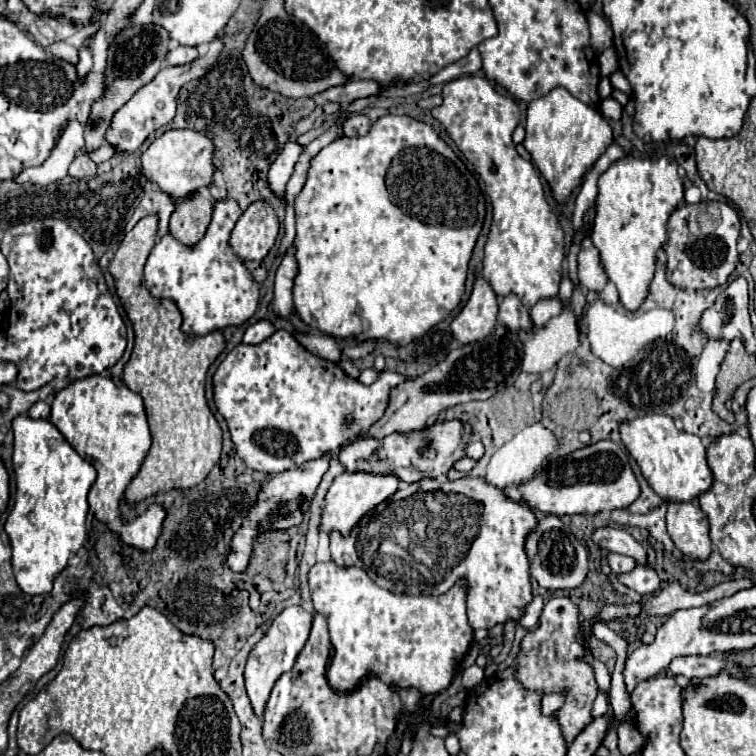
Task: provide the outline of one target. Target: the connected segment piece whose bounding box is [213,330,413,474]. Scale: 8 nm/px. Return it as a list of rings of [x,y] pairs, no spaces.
[[[277,330],[257,346],[235,346],[219,364],[213,386],[215,406],[229,424],[237,456],[253,470],[277,474],[333,452],[345,440],[367,432],[383,416],[391,388],[403,380],[413,378],[383,370],[373,384],[365,386],[339,368],[337,382],[335,362],[311,354],[287,330]]]

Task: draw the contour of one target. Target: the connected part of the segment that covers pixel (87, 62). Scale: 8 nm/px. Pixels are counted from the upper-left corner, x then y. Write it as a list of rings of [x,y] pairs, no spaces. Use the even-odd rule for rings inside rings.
[[[79,48],[79,62],[77,62],[79,76],[85,76],[91,68],[93,68],[93,52],[91,52],[91,48]]]

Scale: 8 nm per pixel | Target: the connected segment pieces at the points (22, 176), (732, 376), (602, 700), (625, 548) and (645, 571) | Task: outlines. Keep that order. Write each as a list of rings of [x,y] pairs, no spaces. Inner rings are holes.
[[[69,122],[51,156],[41,166],[25,168],[23,172],[19,172],[19,176],[15,176],[15,182],[47,186],[51,182],[65,178],[69,164],[73,162],[75,154],[81,148],[83,148],[83,126],[79,122]]]
[[[733,340],[729,346],[729,352],[725,354],[725,360],[721,364],[721,372],[717,376],[717,394],[713,402],[713,410],[727,420],[729,424],[735,422],[733,412],[725,406],[725,402],[731,398],[735,388],[743,384],[745,380],[755,376],[755,362],[753,356],[743,348],[739,340]]]
[[[599,692],[597,698],[595,698],[591,714],[593,714],[593,718],[599,718],[599,716],[605,716],[607,712],[609,712],[609,700],[607,700],[607,696],[603,692]]]
[[[605,526],[605,528],[597,528],[593,530],[591,540],[599,546],[605,548],[609,552],[619,552],[625,556],[631,556],[637,560],[637,564],[647,564],[645,562],[645,550],[643,546],[623,528],[613,528],[613,526]]]
[[[635,566],[635,570],[631,570],[627,574],[619,574],[617,578],[621,584],[639,592],[641,596],[653,594],[659,588],[659,576],[655,574],[655,570],[651,570],[647,566]]]

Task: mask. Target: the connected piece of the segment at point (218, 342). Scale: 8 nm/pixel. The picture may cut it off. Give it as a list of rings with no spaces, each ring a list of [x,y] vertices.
[[[155,214],[141,218],[123,238],[109,264],[117,296],[135,328],[135,348],[131,360],[125,364],[123,382],[145,400],[153,438],[147,458],[125,490],[129,504],[137,504],[159,490],[191,488],[203,482],[221,454],[221,428],[207,406],[205,374],[223,352],[225,338],[221,330],[213,330],[205,336],[187,336],[181,330],[181,312],[177,304],[167,298],[157,300],[145,288],[143,264],[155,246],[157,224],[159,218]]]

